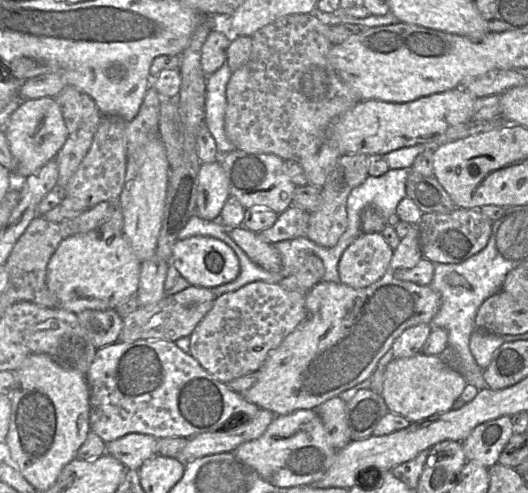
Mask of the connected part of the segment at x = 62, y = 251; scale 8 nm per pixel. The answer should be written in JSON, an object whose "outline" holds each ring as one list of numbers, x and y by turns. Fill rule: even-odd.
{"outline":[[99,233,76,234,63,239,59,244,58,248,56,249,56,251,54,252,54,254,52,255,47,266,47,285,49,291,52,293,52,295,55,296,57,300,57,306,67,311,73,312,75,314,78,314,87,309,95,309,95,310,115,309,121,302,137,294,140,280,141,264,142,263,135,255,128,240,123,235,113,236,110,238,103,238,103,236,100,235]]}

